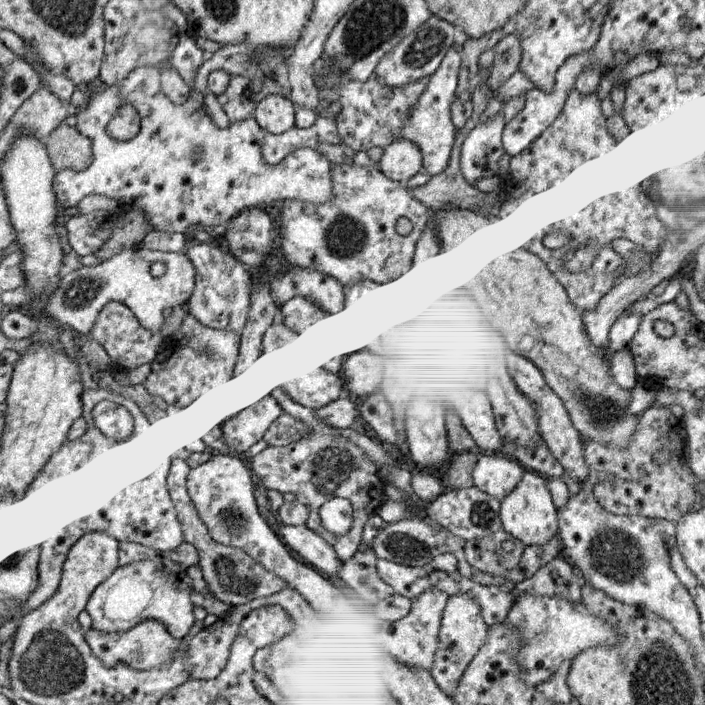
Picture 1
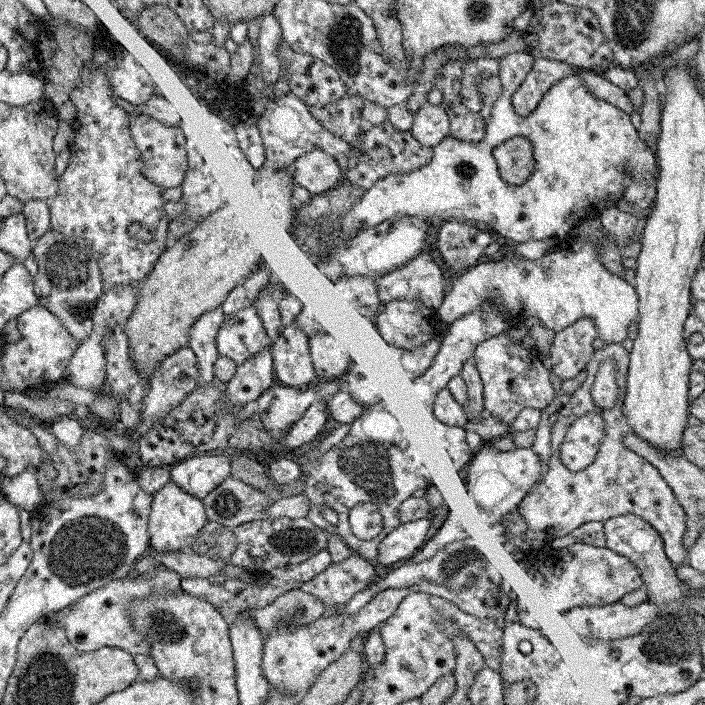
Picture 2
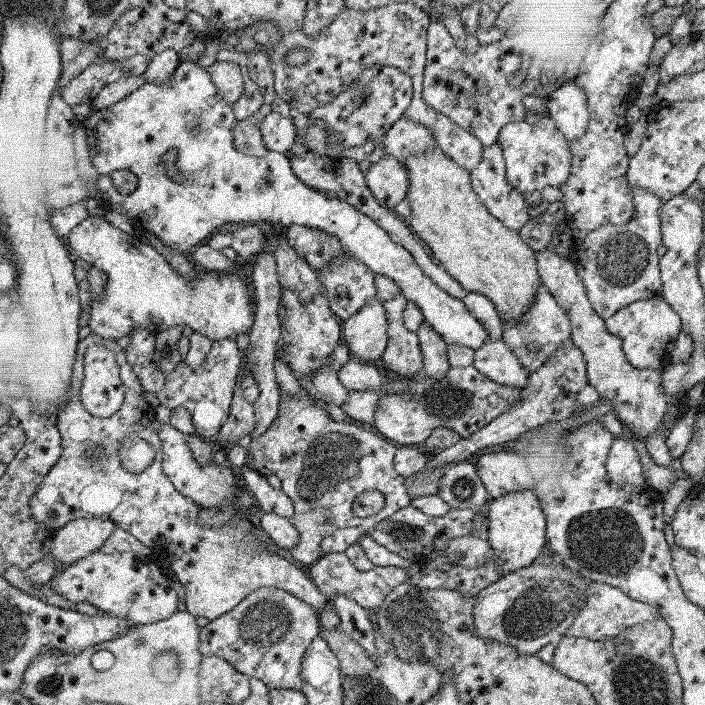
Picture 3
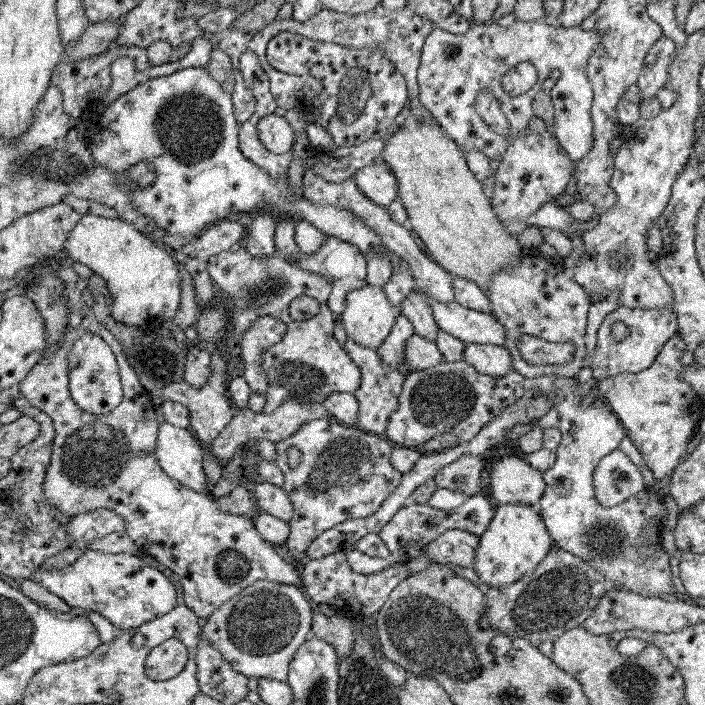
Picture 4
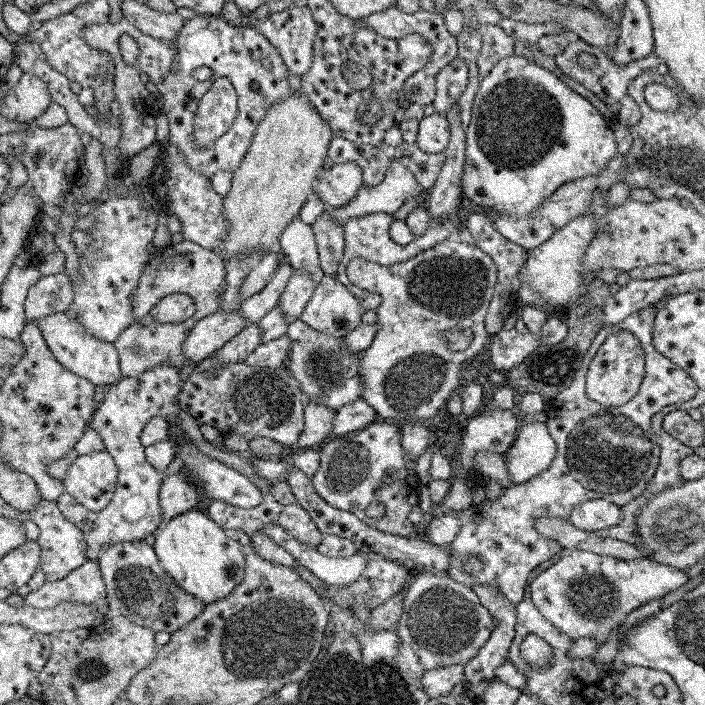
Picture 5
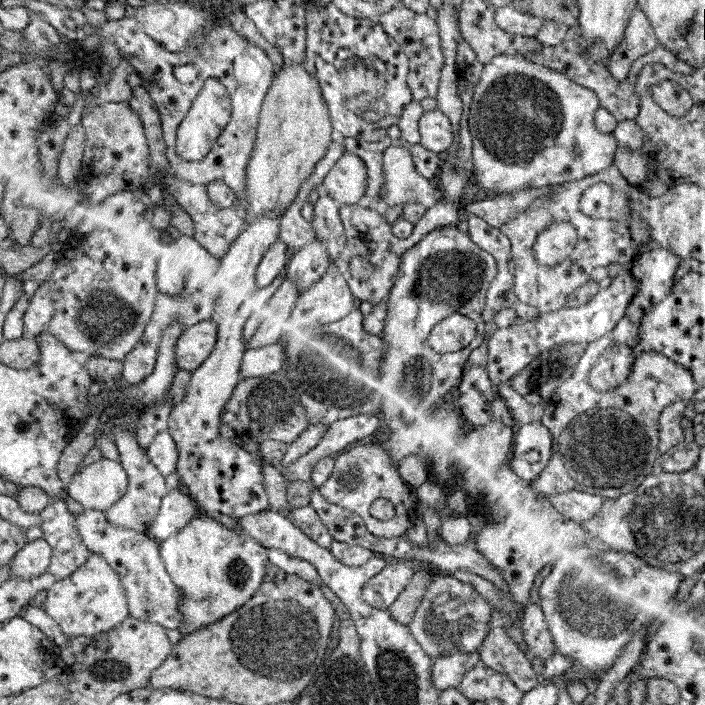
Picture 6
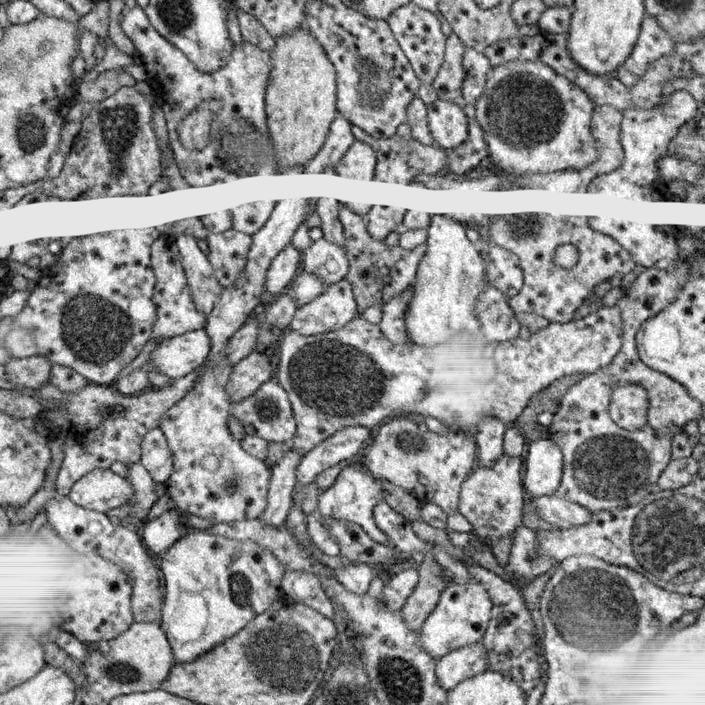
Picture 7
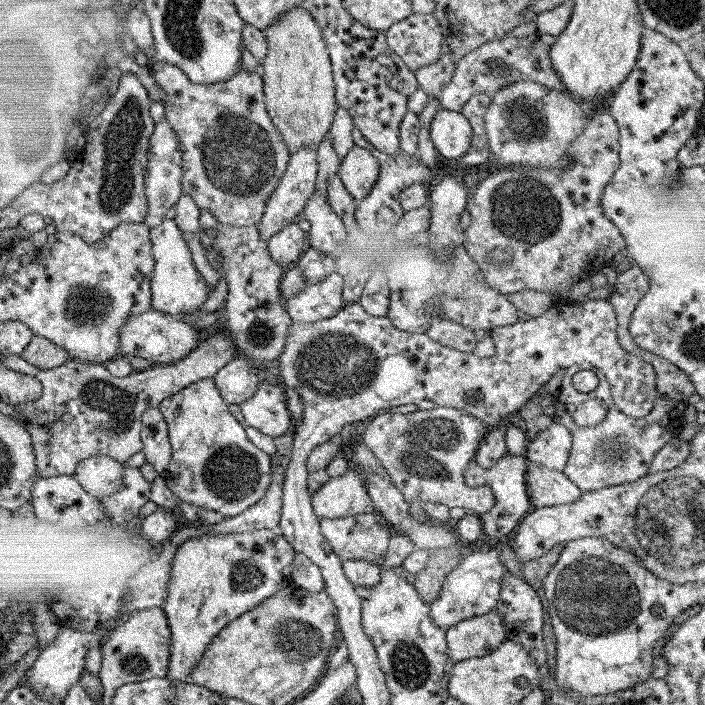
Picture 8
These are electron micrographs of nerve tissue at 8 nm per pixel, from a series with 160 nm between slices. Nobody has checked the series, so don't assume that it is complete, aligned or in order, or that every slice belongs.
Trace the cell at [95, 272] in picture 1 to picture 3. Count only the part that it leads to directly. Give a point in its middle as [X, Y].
[142, 292]

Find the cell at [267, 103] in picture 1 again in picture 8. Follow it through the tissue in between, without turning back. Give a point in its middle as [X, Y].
[451, 134]

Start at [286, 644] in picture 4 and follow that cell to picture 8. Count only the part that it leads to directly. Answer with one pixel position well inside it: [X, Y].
[475, 588]

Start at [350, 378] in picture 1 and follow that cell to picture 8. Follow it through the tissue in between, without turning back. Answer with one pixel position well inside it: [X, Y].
[319, 302]

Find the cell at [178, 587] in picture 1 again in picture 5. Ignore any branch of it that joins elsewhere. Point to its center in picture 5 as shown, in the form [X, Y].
[635, 581]

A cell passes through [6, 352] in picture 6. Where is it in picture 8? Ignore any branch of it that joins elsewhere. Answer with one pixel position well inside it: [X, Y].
[43, 354]

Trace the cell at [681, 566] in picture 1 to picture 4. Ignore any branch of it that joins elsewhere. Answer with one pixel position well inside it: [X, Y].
[699, 577]

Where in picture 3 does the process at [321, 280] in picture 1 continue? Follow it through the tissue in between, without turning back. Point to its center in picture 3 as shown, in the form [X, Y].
[292, 274]

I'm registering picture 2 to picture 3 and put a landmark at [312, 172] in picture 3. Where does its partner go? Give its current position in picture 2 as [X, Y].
[401, 166]

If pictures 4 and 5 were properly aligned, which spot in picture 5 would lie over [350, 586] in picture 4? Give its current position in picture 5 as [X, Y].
[354, 586]

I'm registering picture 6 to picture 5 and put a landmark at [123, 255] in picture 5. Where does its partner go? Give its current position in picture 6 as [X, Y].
[128, 257]

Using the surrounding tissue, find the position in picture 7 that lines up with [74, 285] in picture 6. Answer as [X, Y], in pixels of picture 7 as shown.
[71, 301]

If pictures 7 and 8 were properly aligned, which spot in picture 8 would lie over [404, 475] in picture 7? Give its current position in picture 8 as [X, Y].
[403, 462]

